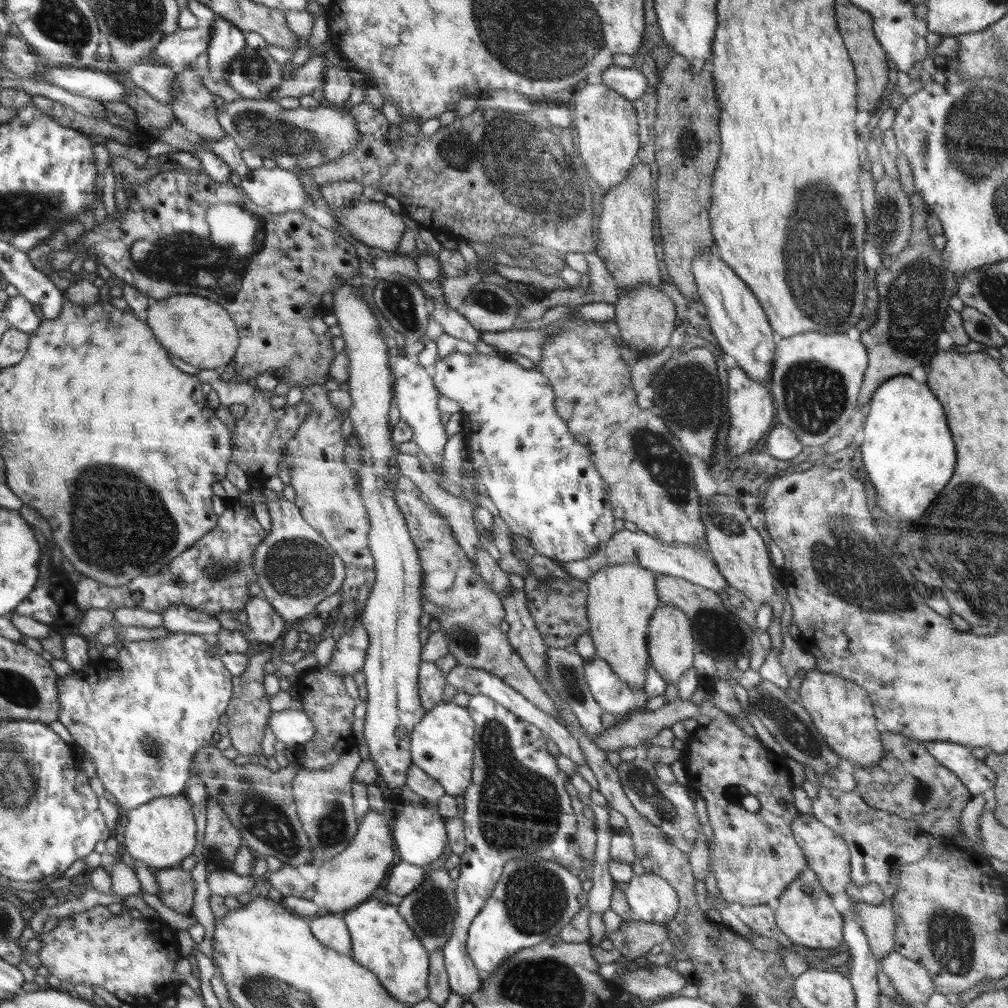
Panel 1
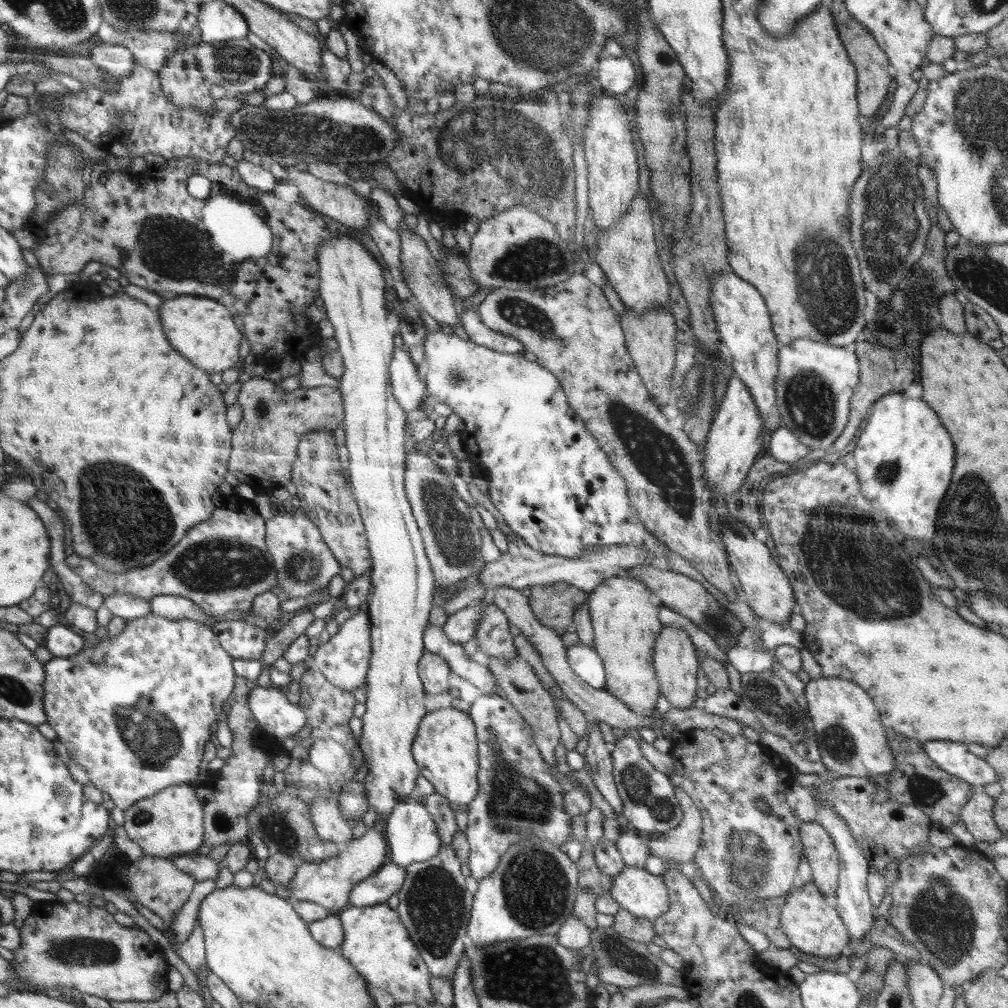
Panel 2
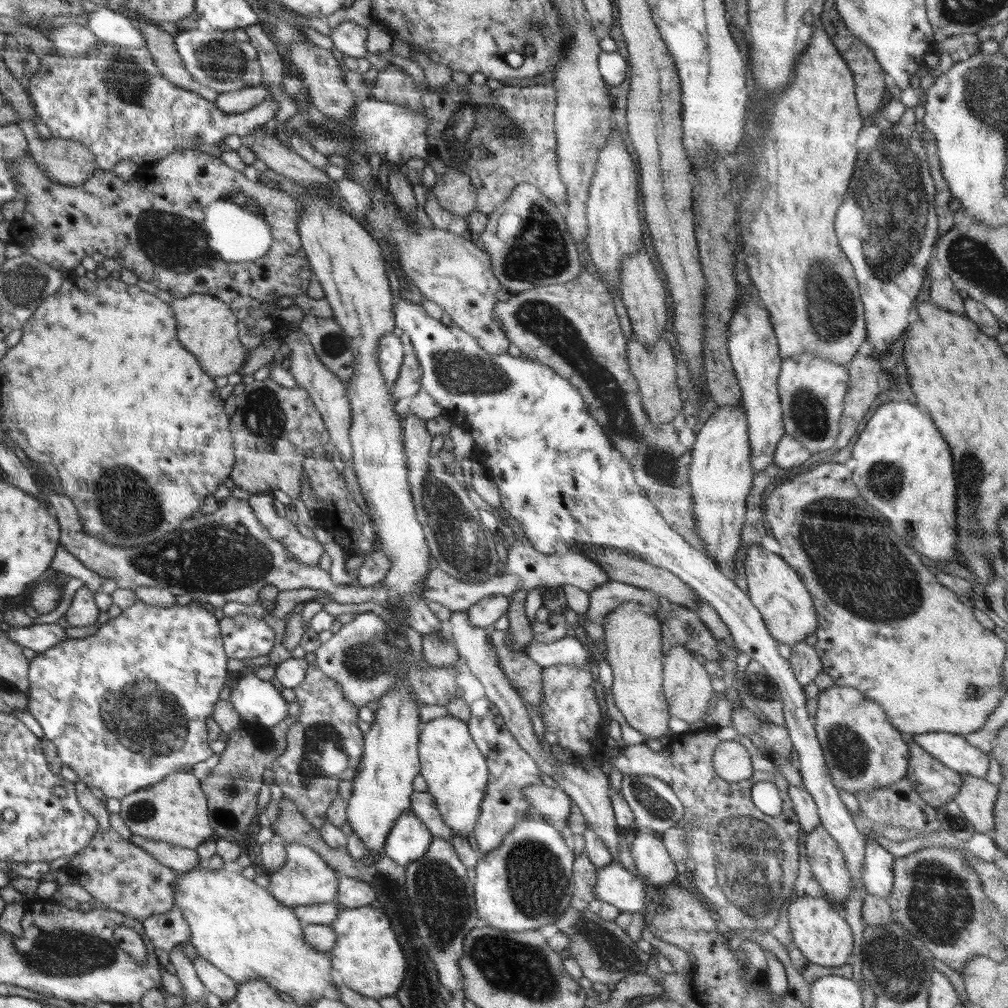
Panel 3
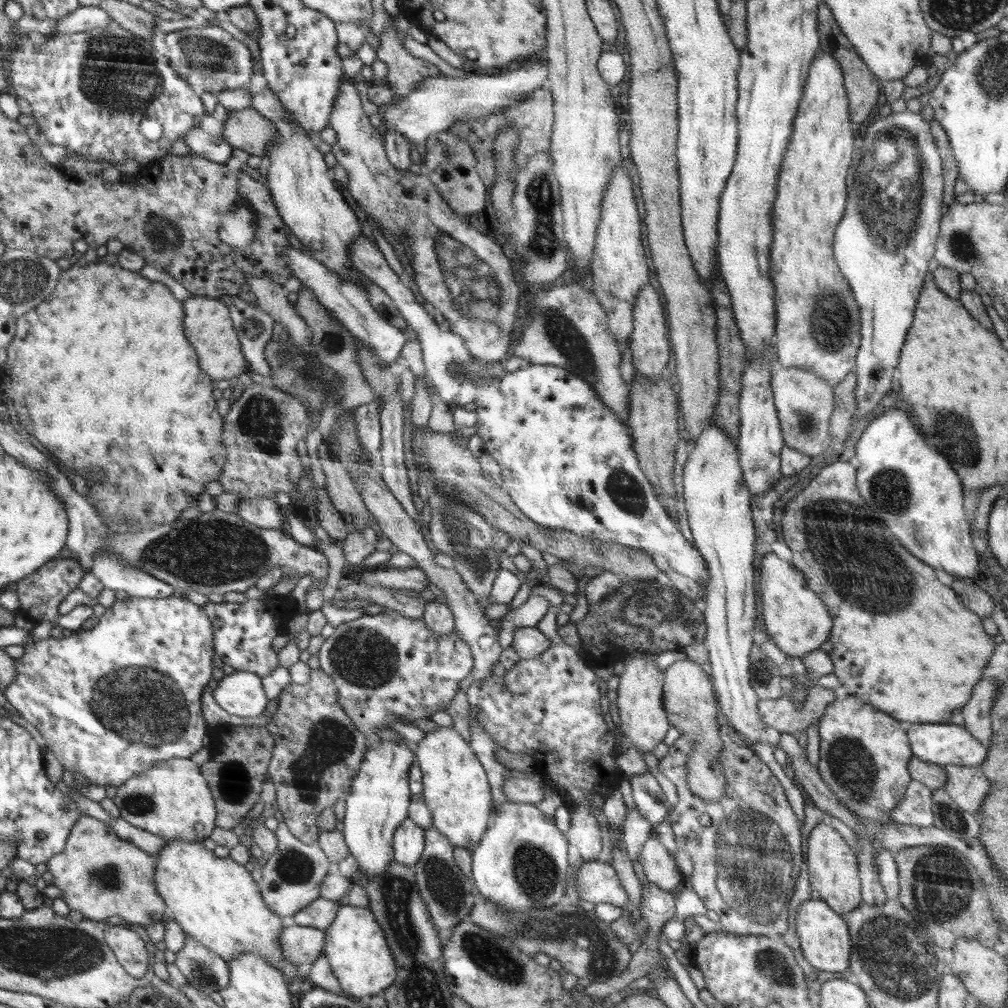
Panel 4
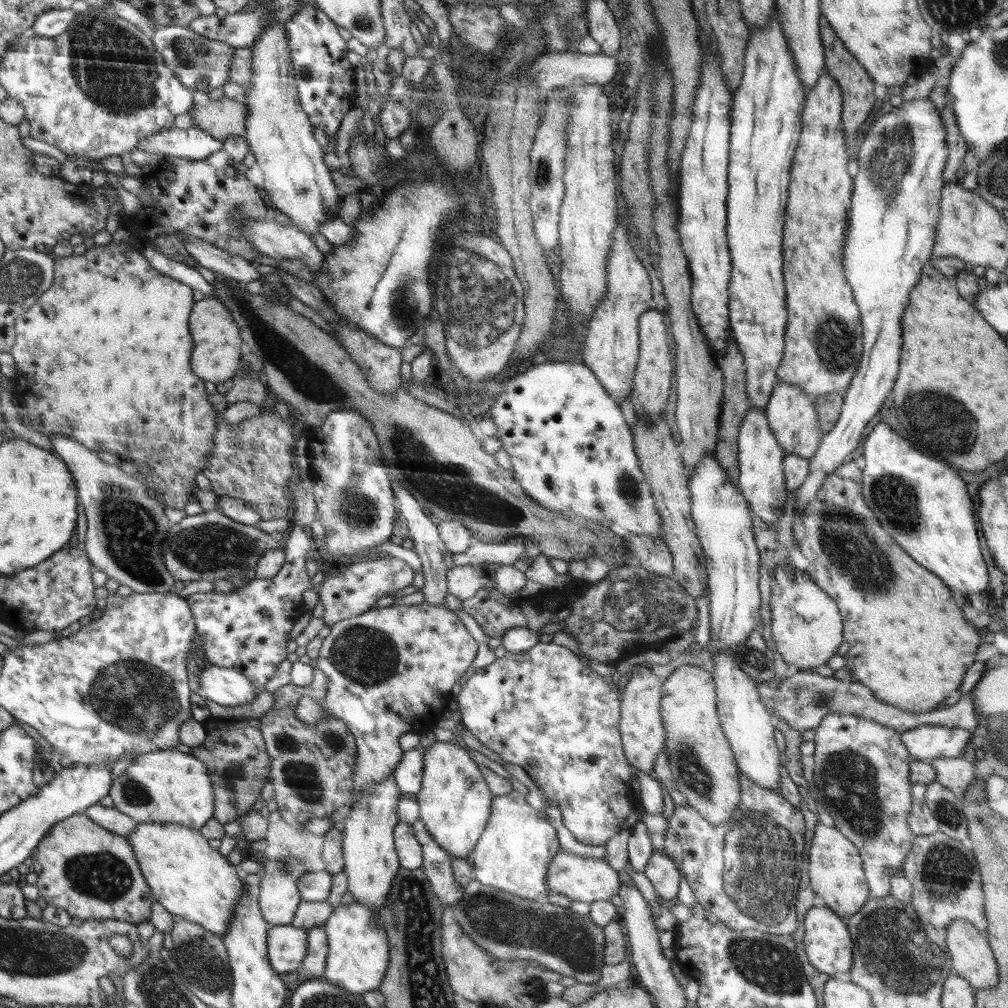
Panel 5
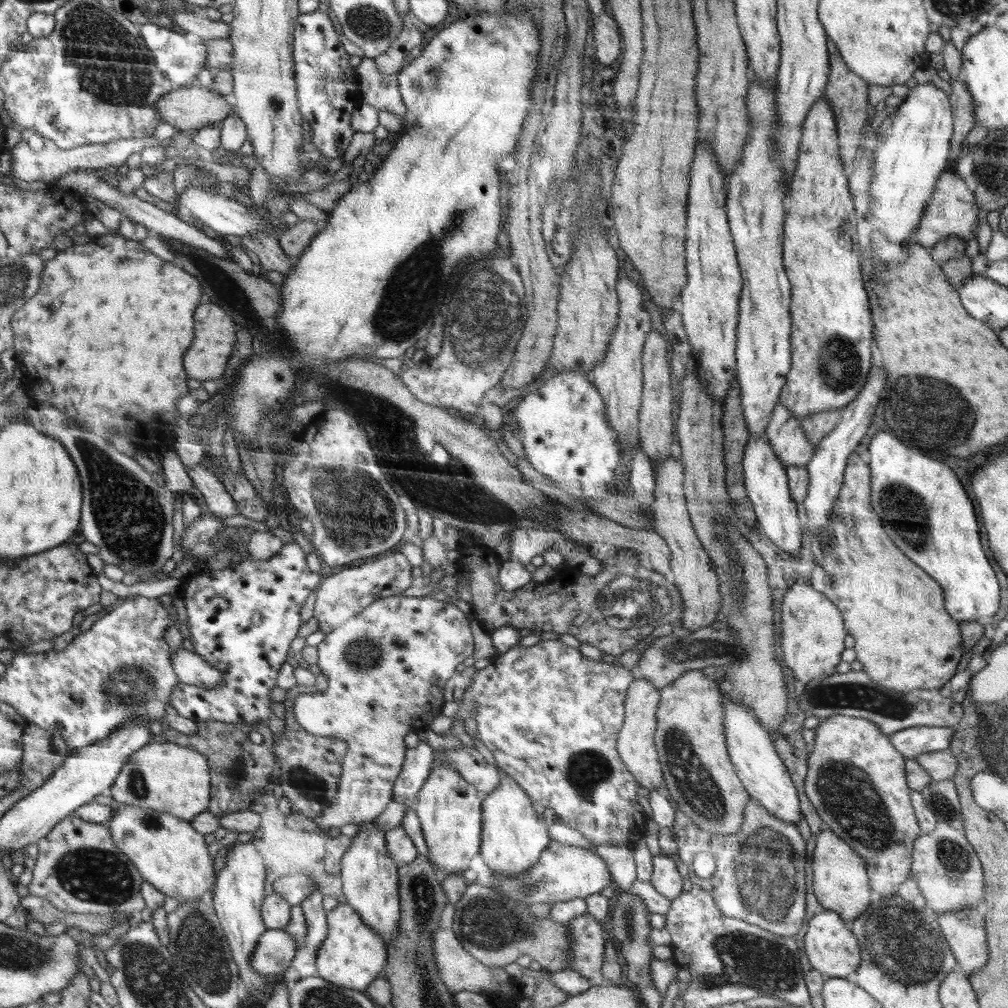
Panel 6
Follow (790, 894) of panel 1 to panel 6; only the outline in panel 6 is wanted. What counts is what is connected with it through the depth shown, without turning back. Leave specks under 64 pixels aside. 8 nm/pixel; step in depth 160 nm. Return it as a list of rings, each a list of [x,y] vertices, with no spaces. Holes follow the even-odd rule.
[[[824,909],[808,921],[804,944],[805,957],[809,960],[811,967],[825,976],[846,978],[846,976],[852,976],[860,966],[861,946],[849,924],[833,910]]]

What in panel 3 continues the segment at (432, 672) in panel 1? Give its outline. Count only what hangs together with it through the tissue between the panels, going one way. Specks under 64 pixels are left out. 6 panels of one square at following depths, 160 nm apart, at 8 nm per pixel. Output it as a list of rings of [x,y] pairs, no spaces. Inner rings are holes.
[[[436,631],[434,634],[421,635],[423,656],[430,666],[450,666],[457,662],[458,653],[452,641],[445,641],[451,637],[448,631]]]

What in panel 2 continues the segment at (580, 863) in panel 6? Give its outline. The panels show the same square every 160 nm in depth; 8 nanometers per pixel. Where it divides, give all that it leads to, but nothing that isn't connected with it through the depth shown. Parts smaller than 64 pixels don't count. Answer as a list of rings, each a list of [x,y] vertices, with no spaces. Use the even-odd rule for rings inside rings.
[[[627,866],[615,877],[609,890],[620,909],[643,918],[653,919],[667,912],[669,896],[663,878],[646,869]]]

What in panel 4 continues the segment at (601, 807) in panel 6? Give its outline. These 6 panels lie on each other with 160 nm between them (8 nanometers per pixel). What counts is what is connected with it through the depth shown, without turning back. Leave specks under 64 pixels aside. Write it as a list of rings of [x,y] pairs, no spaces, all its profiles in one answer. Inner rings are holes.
[[[552,606],[548,609],[548,612],[544,615],[544,618],[536,624],[536,628],[540,629],[550,640],[551,645],[540,655],[531,659],[520,659],[518,663],[507,670],[505,673],[505,689],[503,688],[503,682],[500,677],[492,675],[491,677],[486,677],[485,680],[476,681],[469,686],[469,688],[465,691],[465,695],[467,696],[468,702],[470,703],[470,707],[477,706],[479,708],[480,714],[478,714],[478,721],[480,721],[480,725],[484,727],[484,731],[492,737],[492,741],[500,747],[500,749],[506,750],[507,752],[512,753],[522,753],[526,754],[532,759],[534,759],[534,768],[532,772],[539,772],[540,777],[542,779],[550,779],[552,784],[550,785],[554,791],[560,795],[563,801],[563,805],[571,810],[570,820],[571,826],[570,829],[565,834],[567,838],[567,842],[573,844],[578,848],[580,855],[584,861],[588,860],[600,860],[600,855],[602,854],[602,827],[598,820],[590,813],[589,805],[592,805],[590,800],[586,798],[584,793],[594,792],[596,795],[602,797],[604,800],[610,797],[611,793],[618,789],[619,785],[623,778],[623,772],[616,766],[616,758],[618,753],[616,752],[616,742],[614,735],[609,731],[607,724],[604,720],[604,716],[602,716],[602,706],[600,705],[600,689],[598,689],[598,685],[601,682],[601,679],[592,671],[591,664],[588,663],[586,659],[582,659],[580,655],[577,653],[574,647],[564,643],[562,641],[560,635],[557,633],[556,627],[556,608]]]

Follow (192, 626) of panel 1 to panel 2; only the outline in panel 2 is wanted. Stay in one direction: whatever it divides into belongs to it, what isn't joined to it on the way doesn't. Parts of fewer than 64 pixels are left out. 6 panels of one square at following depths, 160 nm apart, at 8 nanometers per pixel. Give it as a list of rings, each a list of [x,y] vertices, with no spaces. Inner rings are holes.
[[[158,595],[149,600],[151,612],[161,617],[179,620],[194,619],[203,625],[211,626],[209,615],[206,614],[194,601],[182,595]]]

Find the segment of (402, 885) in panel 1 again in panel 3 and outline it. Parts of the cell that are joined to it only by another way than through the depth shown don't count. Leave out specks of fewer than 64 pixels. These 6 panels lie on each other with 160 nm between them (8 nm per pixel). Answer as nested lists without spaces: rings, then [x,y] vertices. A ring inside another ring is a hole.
[[[341,874],[338,878],[336,902],[340,908],[358,908],[370,904],[376,898],[375,890],[367,882],[355,876]]]

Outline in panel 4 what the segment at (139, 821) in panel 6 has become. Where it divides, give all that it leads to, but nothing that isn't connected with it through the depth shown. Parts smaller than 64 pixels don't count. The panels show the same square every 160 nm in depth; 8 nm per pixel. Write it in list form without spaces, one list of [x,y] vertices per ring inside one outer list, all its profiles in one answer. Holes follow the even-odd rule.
[[[168,839],[168,842],[162,847],[162,850],[158,852],[156,858],[156,873],[155,873],[155,887],[158,893],[162,895],[164,902],[167,905],[167,909],[172,913],[172,918],[183,928],[186,934],[191,934],[192,938],[195,938],[201,945],[208,947],[213,953],[216,953],[220,958],[223,958],[228,964],[232,959],[239,957],[243,952],[252,951],[261,957],[264,957],[267,961],[270,961],[277,969],[280,969],[284,974],[288,975],[288,978],[292,982],[300,980],[302,984],[302,978],[300,970],[296,964],[290,964],[285,958],[283,958],[283,951],[279,943],[279,936],[283,932],[283,928],[287,926],[290,921],[282,919],[281,916],[272,911],[267,903],[263,901],[262,891],[259,889],[259,883],[252,879],[250,872],[245,870],[245,866],[237,864],[234,860],[228,858],[216,858],[213,852],[204,848],[202,841],[189,841],[188,839]]]

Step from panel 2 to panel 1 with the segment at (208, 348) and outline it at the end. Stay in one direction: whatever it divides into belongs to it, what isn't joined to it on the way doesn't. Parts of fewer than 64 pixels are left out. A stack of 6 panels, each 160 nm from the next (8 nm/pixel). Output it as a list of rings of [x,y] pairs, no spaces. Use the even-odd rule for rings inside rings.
[[[177,295],[152,301],[143,313],[160,344],[184,362],[200,369],[215,369],[228,364],[238,349],[238,327],[231,314],[219,303],[199,295]]]

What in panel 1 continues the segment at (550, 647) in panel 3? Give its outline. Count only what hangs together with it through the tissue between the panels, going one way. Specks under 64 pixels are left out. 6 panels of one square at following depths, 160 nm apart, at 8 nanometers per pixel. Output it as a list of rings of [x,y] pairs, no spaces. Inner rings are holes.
[[[598,655],[591,661],[584,662],[583,659],[583,669],[592,696],[606,713],[621,716],[650,700],[646,690],[622,682],[607,661]]]

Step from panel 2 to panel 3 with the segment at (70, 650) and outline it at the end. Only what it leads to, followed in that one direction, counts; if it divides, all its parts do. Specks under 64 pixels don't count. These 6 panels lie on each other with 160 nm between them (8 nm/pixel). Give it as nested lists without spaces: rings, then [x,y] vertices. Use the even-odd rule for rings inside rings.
[[[57,623],[34,624],[25,627],[10,627],[8,636],[20,646],[36,652],[51,649],[68,637],[65,629]]]

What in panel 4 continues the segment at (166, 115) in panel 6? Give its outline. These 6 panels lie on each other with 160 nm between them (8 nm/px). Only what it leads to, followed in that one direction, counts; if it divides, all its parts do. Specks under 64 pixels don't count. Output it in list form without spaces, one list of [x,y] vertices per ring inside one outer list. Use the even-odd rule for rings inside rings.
[[[251,107],[242,110],[227,110],[221,137],[230,146],[241,148],[250,154],[264,158],[265,148],[279,138],[281,129],[263,114]]]

